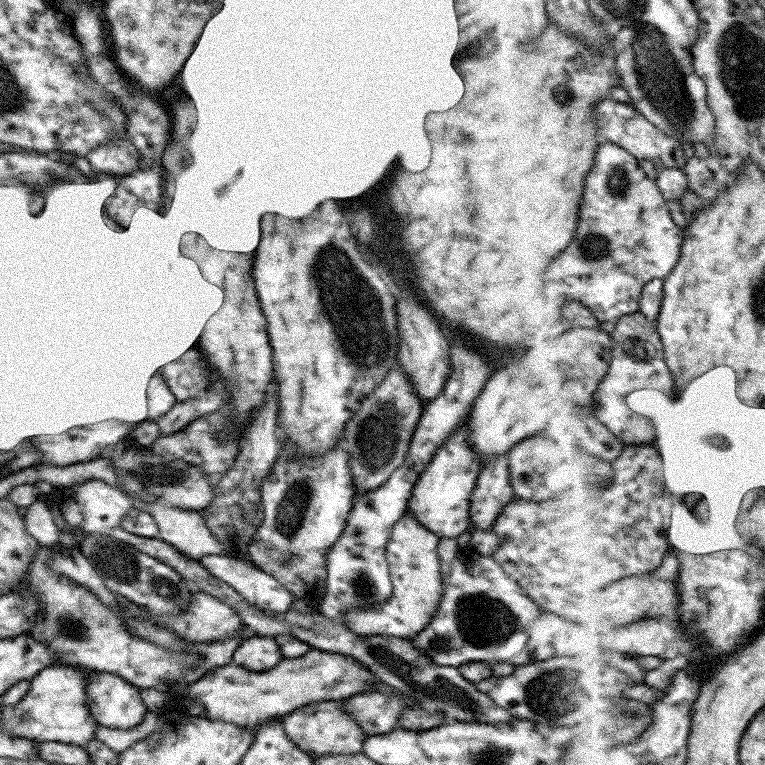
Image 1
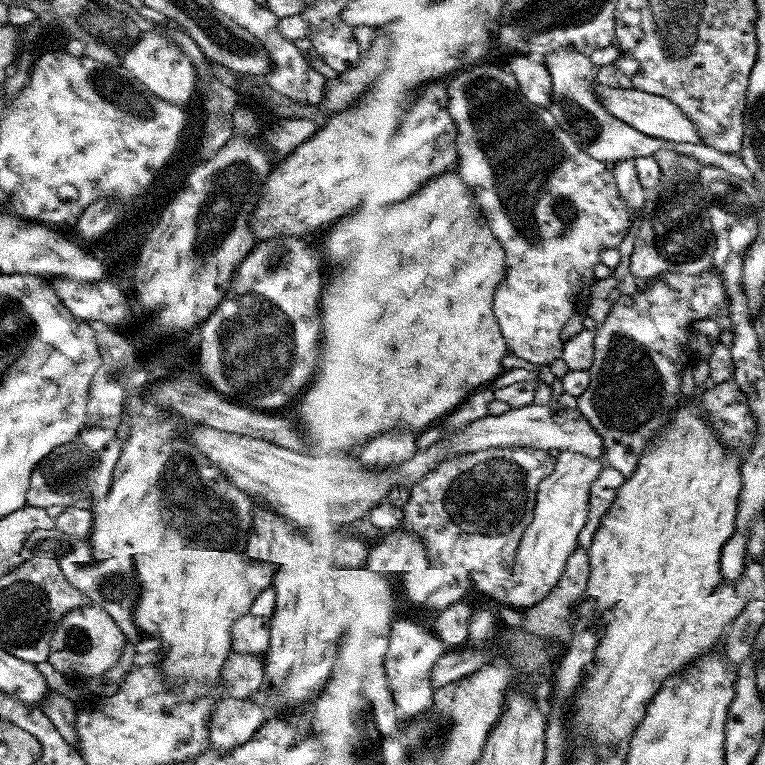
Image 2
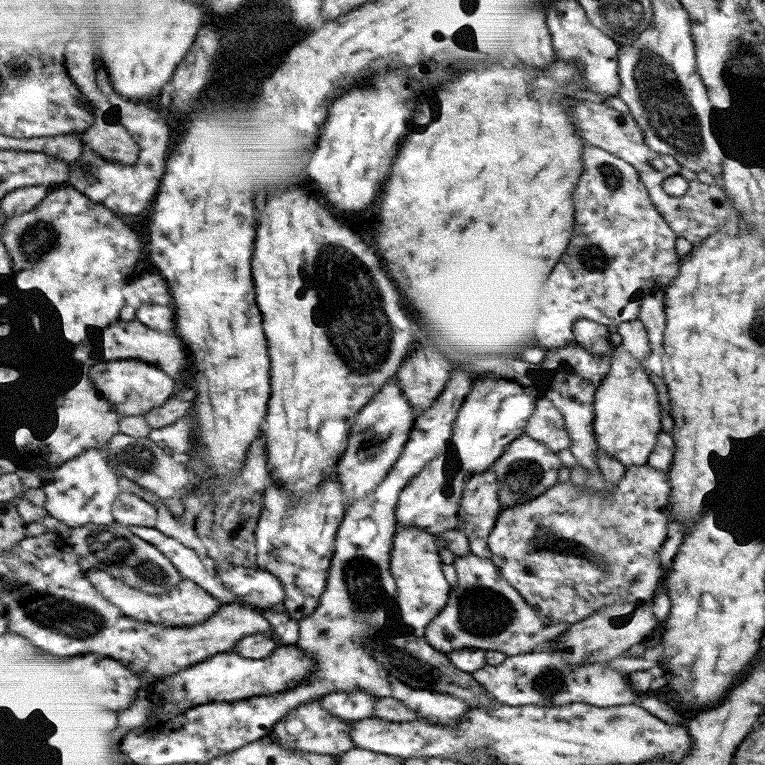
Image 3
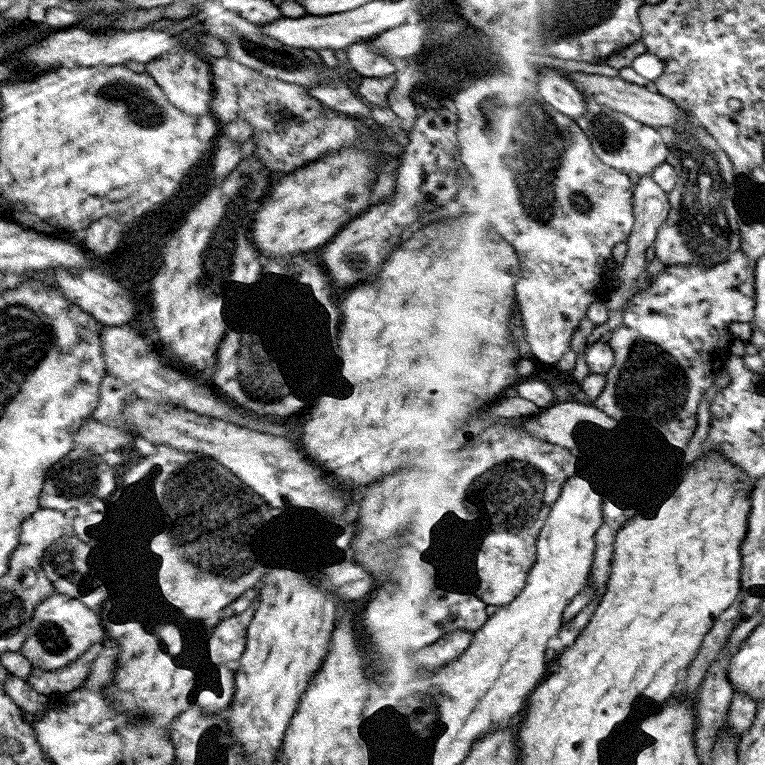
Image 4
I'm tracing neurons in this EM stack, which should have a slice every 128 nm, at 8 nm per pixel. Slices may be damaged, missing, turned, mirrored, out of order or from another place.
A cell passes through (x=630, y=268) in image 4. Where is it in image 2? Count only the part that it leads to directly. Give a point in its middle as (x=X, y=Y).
(x=625, y=172)

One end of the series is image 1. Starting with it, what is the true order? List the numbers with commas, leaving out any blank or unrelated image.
1, 3, 2, 4

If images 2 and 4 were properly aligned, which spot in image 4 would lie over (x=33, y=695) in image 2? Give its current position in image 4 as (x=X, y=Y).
(x=12, y=694)

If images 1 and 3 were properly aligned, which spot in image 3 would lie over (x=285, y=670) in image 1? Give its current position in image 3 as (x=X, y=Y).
(x=284, y=660)

